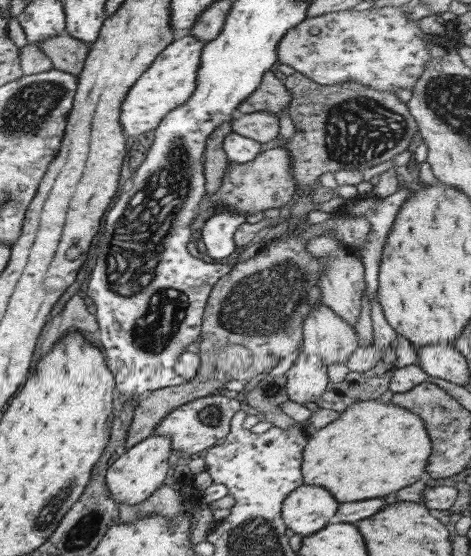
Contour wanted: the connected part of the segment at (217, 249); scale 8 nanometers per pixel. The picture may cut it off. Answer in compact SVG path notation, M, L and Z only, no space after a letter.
M225 211L209 216L200 227L200 239L204 243L205 257L224 259L234 253L234 231L244 222L244 215Z

